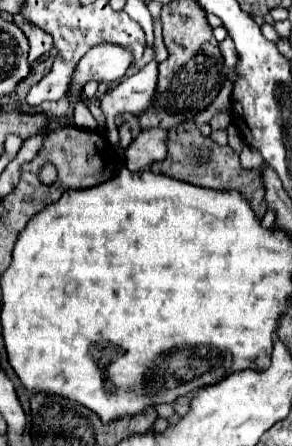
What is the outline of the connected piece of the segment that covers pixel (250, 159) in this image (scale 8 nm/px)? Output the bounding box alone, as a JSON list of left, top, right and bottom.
[239,147,263,169]

